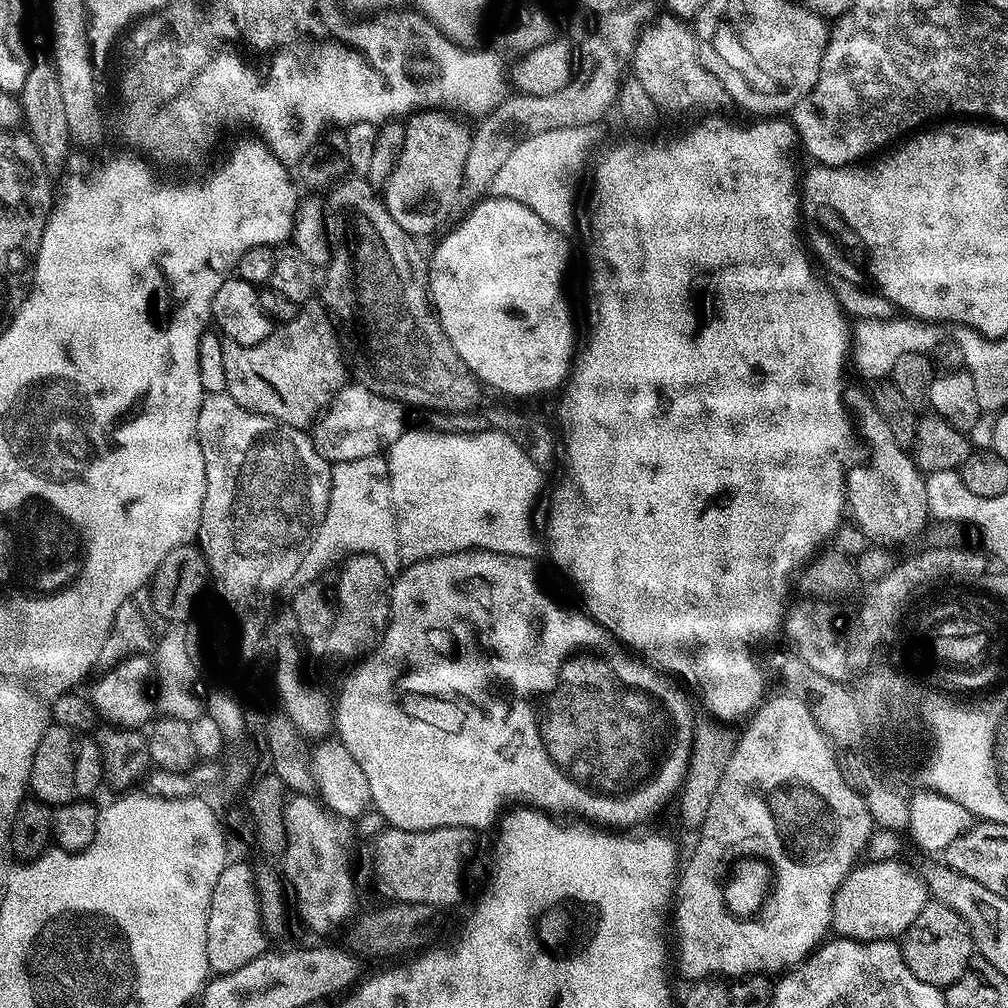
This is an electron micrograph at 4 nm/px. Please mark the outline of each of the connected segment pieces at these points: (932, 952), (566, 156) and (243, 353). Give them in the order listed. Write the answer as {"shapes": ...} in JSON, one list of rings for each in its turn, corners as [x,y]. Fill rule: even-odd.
{"shapes":[[[[928,902],[914,918],[913,924],[902,935],[902,947],[906,966],[910,966],[910,974],[941,990],[949,988],[963,972],[968,971],[968,964],[974,955],[972,936],[966,922],[954,910],[937,902]]],[[[591,127],[555,128],[523,140],[494,174],[491,195],[522,202],[554,230],[571,233],[576,220],[576,187],[584,176],[584,151],[592,144],[592,132]]],[[[301,311],[290,323],[279,325],[265,340],[254,346],[242,346],[233,340],[224,340],[222,355],[226,365],[227,393],[234,398],[234,402],[260,416],[269,416],[295,428],[307,429],[319,417],[346,383],[346,356],[340,353],[342,340],[337,325],[327,311],[319,311]]]]}

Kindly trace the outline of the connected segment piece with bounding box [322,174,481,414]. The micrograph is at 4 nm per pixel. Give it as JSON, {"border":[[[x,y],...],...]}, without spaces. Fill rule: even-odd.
{"border":[[[349,175],[349,180],[344,180],[332,193],[329,194],[328,200],[323,201],[324,205],[324,234],[328,238],[328,244],[332,248],[332,257],[328,263],[328,267],[322,272],[322,292],[324,288],[324,304],[323,307],[331,314],[337,325],[342,326],[342,340],[345,345],[352,344],[352,356],[350,352],[350,372],[354,375],[355,383],[364,384],[370,390],[374,390],[383,396],[390,396],[393,400],[400,401],[405,406],[413,404],[416,408],[433,408],[431,411],[436,414],[446,412],[470,412],[475,413],[476,408],[480,404],[480,392],[477,381],[473,379],[467,368],[456,366],[452,372],[452,364],[454,365],[454,357],[456,351],[454,346],[450,346],[450,338],[446,338],[446,334],[442,330],[440,321],[437,320],[435,311],[430,303],[428,294],[428,269],[426,260],[420,257],[420,252],[416,249],[417,241],[406,230],[402,230],[402,226],[398,226],[398,222],[394,222],[394,218],[390,218],[388,208],[385,206],[383,199],[380,199],[375,189],[368,183],[367,179],[361,178],[359,175]]]}

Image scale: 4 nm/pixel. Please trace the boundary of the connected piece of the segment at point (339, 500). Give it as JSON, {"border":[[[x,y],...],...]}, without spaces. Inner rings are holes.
{"border":[[[368,458],[354,459],[351,462],[340,462],[332,465],[331,470],[331,490],[330,490],[330,502],[327,504],[326,514],[323,515],[322,522],[315,528],[312,539],[308,541],[307,550],[303,552],[302,560],[299,562],[298,570],[296,571],[295,579],[299,583],[313,583],[317,581],[322,572],[332,567],[334,564],[339,565],[343,558],[349,558],[356,555],[369,555],[375,556],[383,566],[384,572],[388,575],[397,575],[400,571],[403,571],[406,566],[406,558],[403,557],[403,544],[404,540],[400,540],[400,508],[396,508],[396,492],[392,492],[392,464],[390,464],[390,492],[374,492],[374,460]]]}

